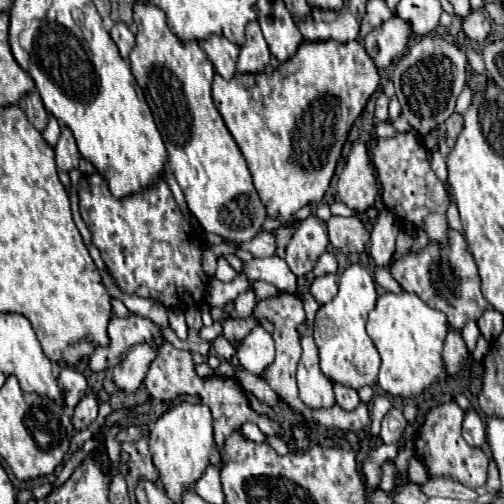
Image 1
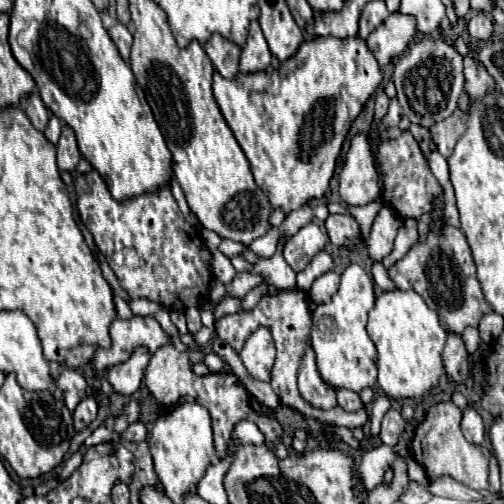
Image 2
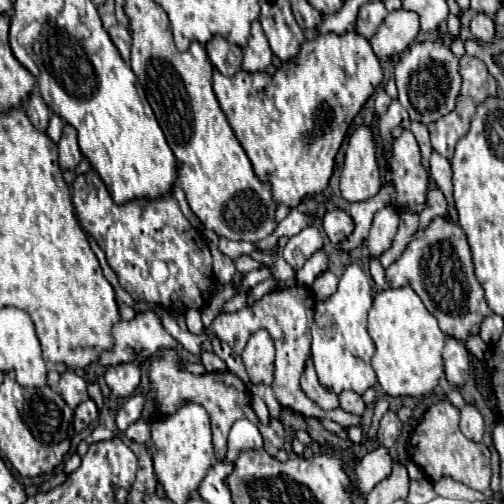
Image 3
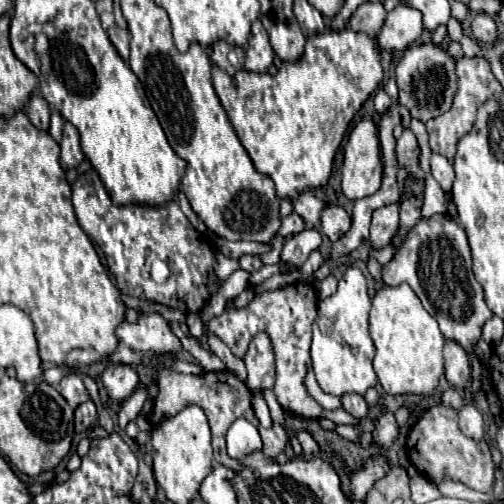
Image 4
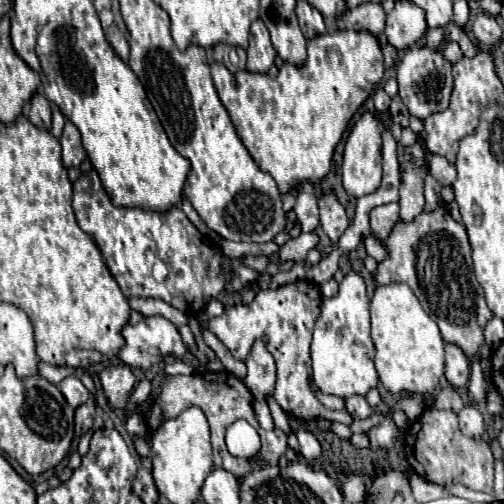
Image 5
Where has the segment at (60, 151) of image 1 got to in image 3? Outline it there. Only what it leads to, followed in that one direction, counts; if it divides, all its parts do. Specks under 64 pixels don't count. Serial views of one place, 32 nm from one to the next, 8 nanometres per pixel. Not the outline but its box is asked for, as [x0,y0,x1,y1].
[58,124,82,170]

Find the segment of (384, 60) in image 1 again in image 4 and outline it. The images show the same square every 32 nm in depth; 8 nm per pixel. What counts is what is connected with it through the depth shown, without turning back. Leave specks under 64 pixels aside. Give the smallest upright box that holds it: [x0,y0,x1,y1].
[374,4,422,52]

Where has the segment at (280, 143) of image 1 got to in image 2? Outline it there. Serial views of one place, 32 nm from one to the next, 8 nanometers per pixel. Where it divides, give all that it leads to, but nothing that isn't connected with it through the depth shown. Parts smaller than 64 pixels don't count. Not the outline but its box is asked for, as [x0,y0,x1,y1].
[212,36,382,216]

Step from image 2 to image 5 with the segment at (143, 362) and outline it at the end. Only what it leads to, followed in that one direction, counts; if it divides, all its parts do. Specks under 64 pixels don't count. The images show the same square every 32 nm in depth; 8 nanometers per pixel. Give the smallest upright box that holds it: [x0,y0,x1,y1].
[100,364,136,410]

